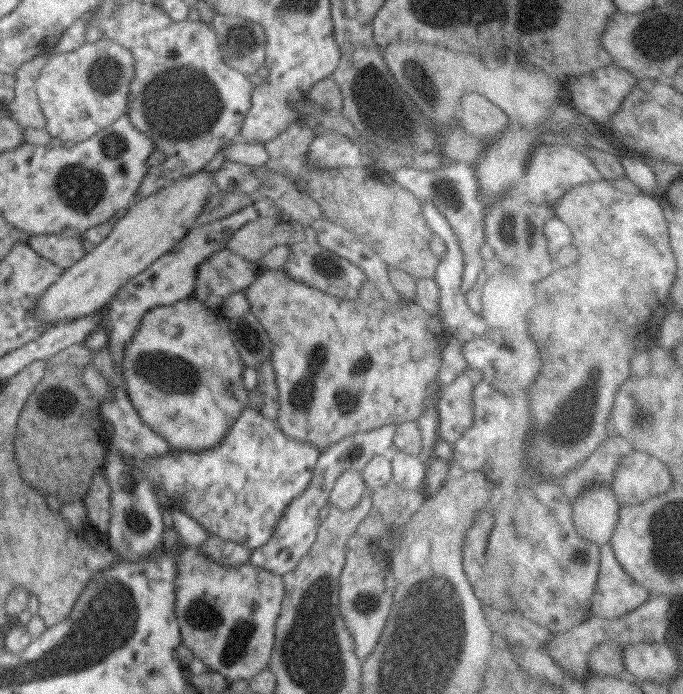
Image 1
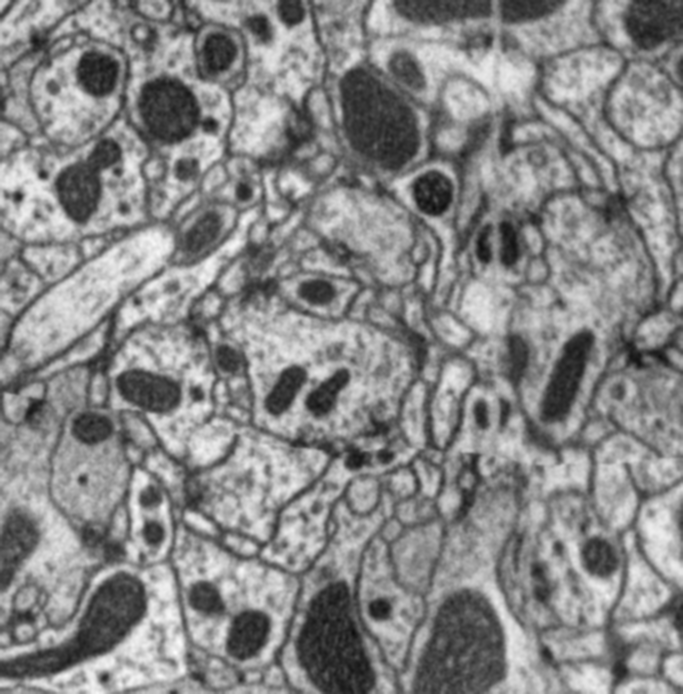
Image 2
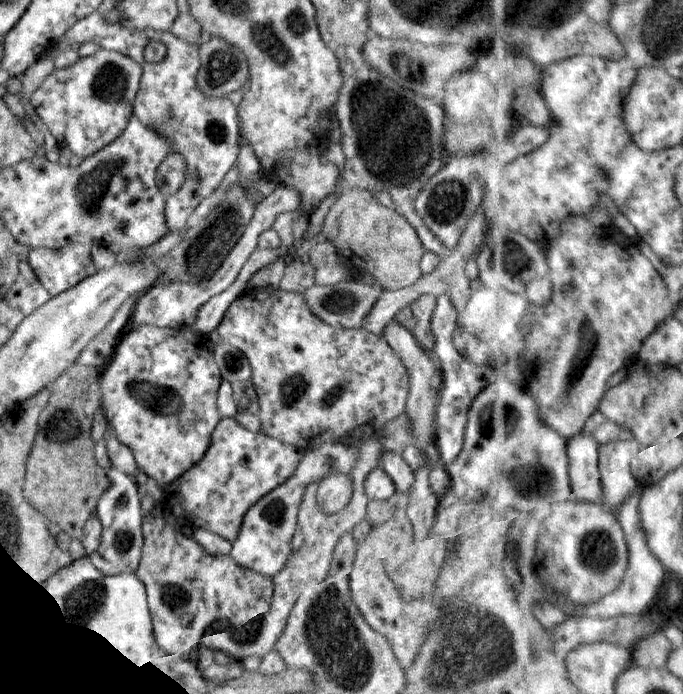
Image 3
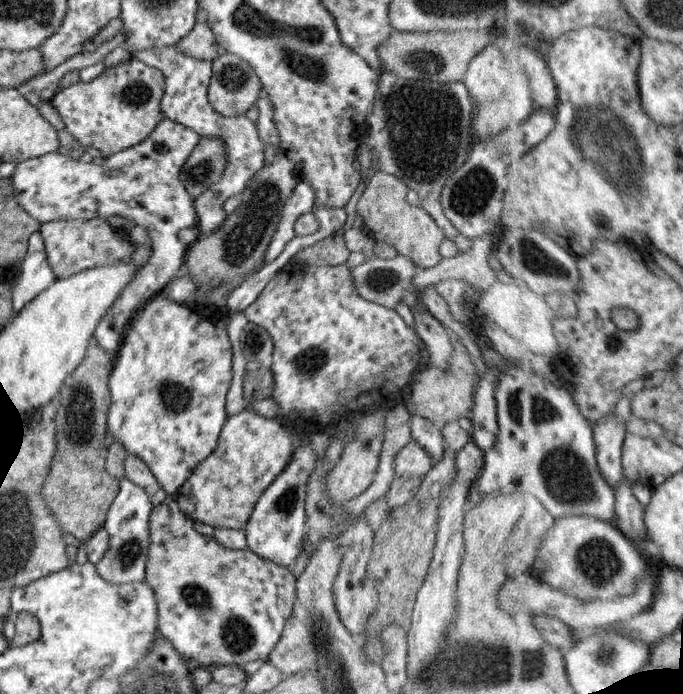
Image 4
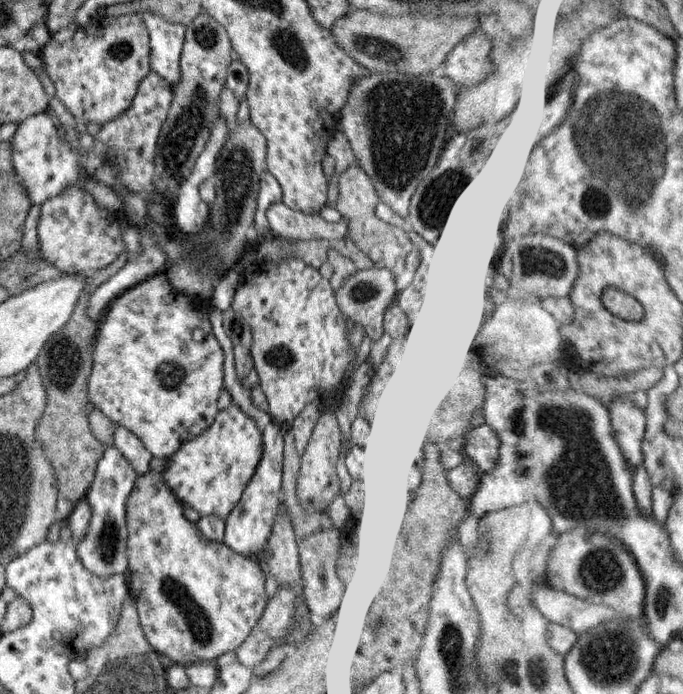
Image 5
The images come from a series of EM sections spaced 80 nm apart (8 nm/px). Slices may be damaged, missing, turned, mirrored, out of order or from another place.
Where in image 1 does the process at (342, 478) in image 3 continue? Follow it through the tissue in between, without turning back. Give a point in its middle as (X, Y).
(347, 491)

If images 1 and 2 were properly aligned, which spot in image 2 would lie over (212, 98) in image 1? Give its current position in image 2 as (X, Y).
(195, 106)

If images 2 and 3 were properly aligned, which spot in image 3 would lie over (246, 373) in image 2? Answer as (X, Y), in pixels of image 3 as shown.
(249, 381)

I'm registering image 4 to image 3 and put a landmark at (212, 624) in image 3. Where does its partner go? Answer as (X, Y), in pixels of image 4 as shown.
(234, 623)

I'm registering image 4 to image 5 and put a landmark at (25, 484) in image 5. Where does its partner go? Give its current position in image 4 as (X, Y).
(40, 526)

